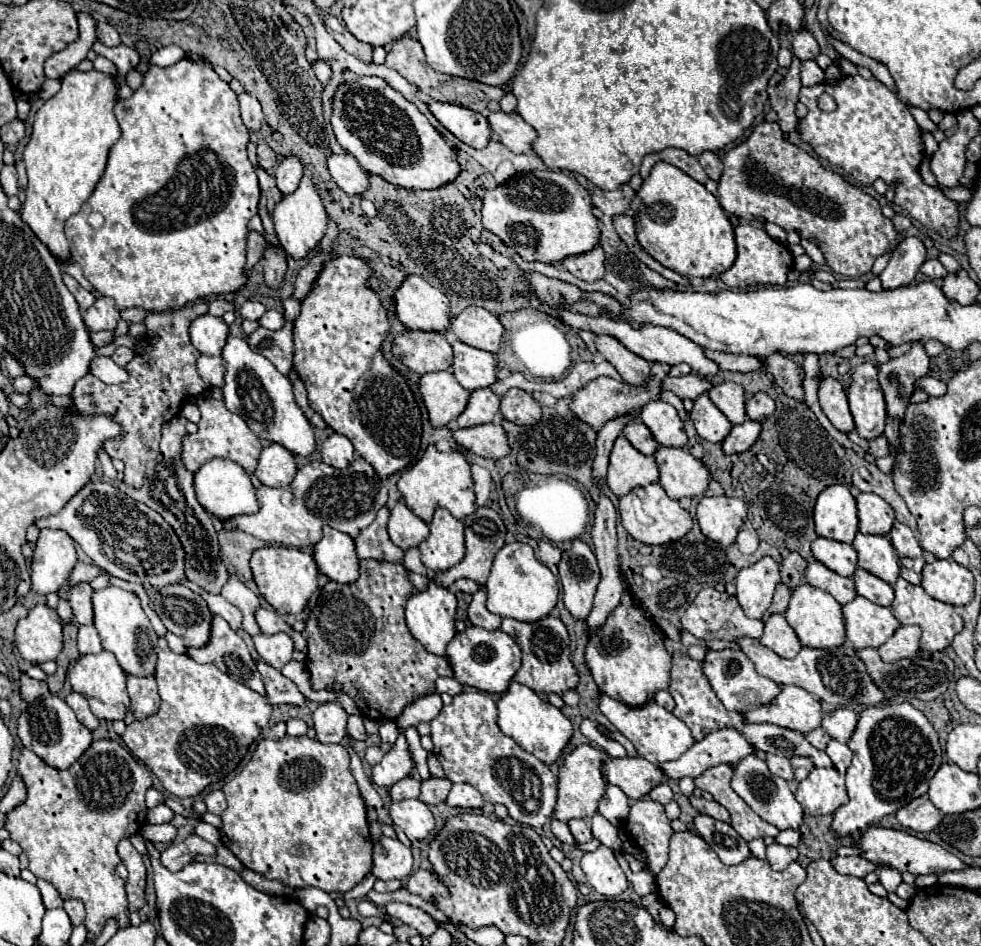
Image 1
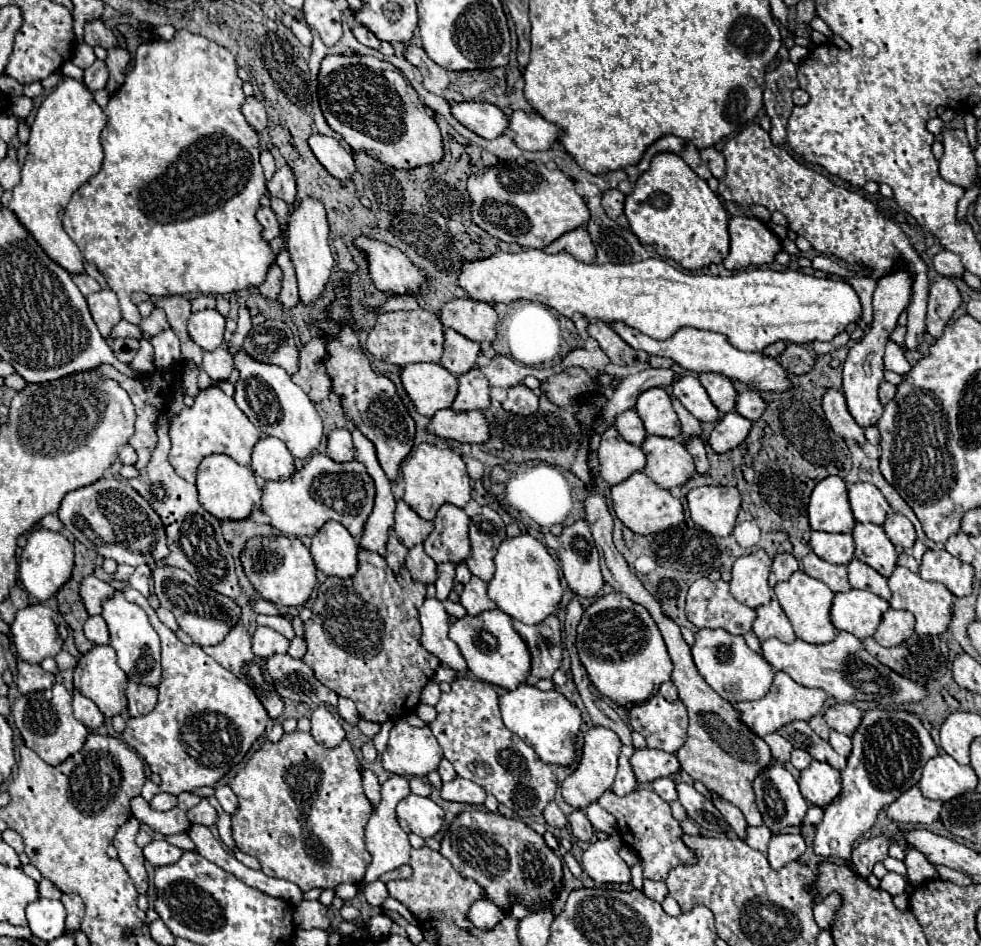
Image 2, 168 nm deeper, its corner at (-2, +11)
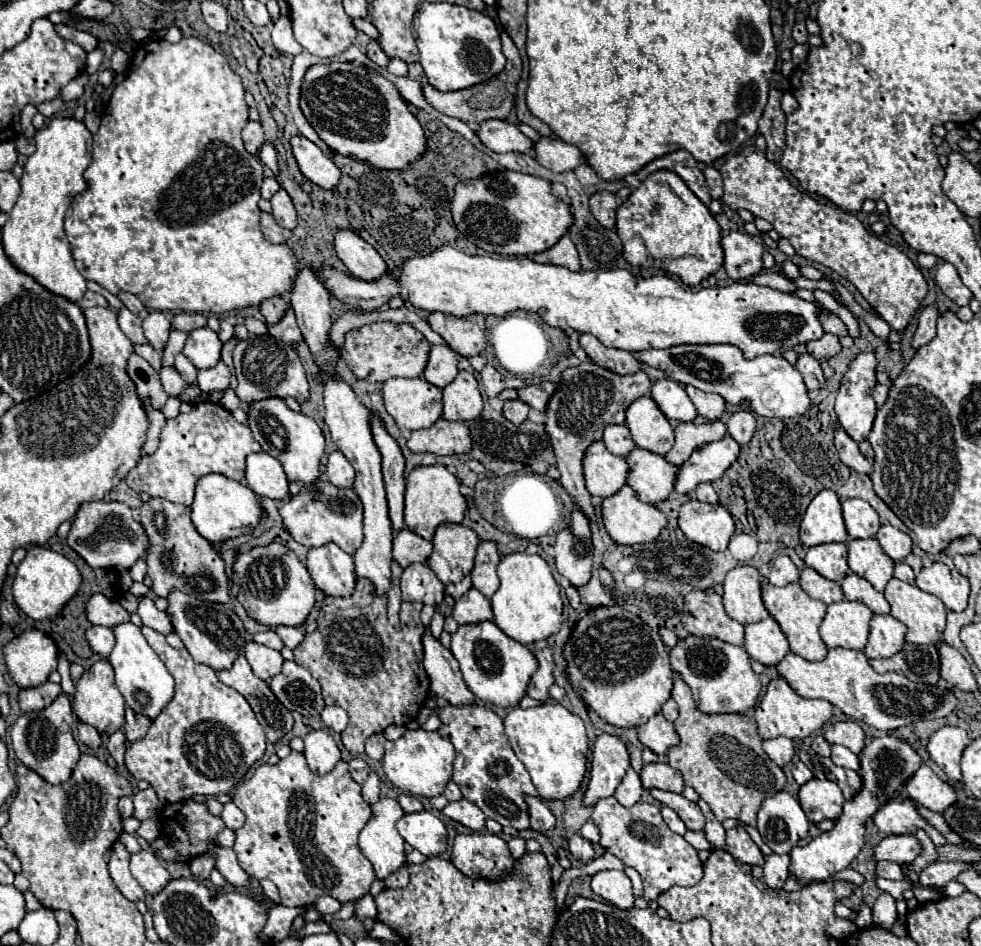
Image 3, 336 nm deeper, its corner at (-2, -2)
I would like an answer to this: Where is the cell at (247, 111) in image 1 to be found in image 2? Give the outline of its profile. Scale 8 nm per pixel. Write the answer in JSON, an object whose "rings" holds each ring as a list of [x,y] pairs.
{"rings":[[[247,97],[247,101],[241,107],[241,113],[245,115],[245,119],[257,129],[263,131],[267,127],[267,115],[265,115],[265,107],[257,97]]]}

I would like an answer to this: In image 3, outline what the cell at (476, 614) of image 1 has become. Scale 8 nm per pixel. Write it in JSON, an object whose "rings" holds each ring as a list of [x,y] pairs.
{"rings":[[[471,588],[455,602],[451,616],[457,620],[457,624],[473,624],[483,620],[493,620],[493,610],[489,598],[485,598],[479,590]]]}

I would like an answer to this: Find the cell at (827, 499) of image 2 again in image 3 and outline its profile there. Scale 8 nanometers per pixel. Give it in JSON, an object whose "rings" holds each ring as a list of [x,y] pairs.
{"rings":[[[823,490],[811,500],[801,520],[799,540],[803,548],[849,540],[841,514],[841,502],[833,490]]]}

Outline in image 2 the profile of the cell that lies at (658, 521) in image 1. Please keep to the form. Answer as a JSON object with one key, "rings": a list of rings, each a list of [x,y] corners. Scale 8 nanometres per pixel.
{"rings":[[[633,473],[629,479],[625,479],[619,485],[611,487],[611,499],[615,515],[637,535],[651,535],[661,533],[665,529],[671,529],[679,525],[685,517],[683,505],[679,499],[675,499],[667,489],[661,489],[657,483],[653,483],[645,473]]]}

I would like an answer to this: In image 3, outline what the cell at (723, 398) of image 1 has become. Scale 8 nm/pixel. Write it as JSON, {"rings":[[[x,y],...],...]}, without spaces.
{"rings":[[[685,386],[685,392],[689,394],[689,400],[695,404],[697,414],[707,420],[719,420],[725,412],[725,400],[719,394],[707,394],[703,390],[697,390],[695,386]]]}

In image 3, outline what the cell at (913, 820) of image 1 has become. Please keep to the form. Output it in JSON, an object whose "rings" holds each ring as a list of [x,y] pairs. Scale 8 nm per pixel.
{"rings":[[[909,800],[907,802],[889,802],[889,804],[881,806],[873,814],[873,822],[885,834],[915,834],[917,828],[923,828],[923,830],[927,830],[927,834],[935,846],[943,846],[947,842],[931,824],[927,824],[919,816],[915,804]]]}

